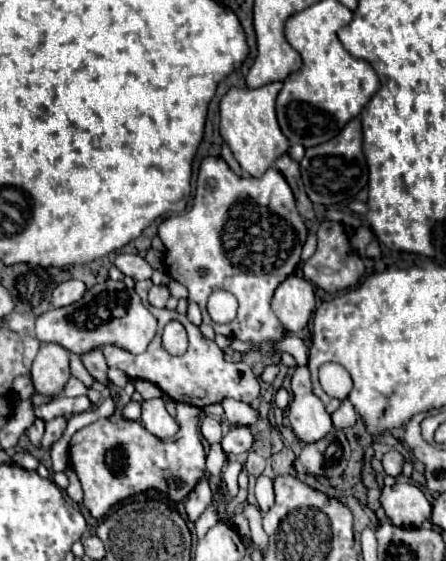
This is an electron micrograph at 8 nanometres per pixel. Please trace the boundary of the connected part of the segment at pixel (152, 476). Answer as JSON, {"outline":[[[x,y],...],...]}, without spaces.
{"outline":[[[177,402],[179,432],[173,440],[159,440],[141,422],[125,418],[101,418],[77,430],[69,444],[69,460],[83,486],[83,504],[93,518],[103,518],[117,502],[155,488],[171,502],[185,500],[195,482],[205,474],[205,450],[199,436],[201,408]]]}

